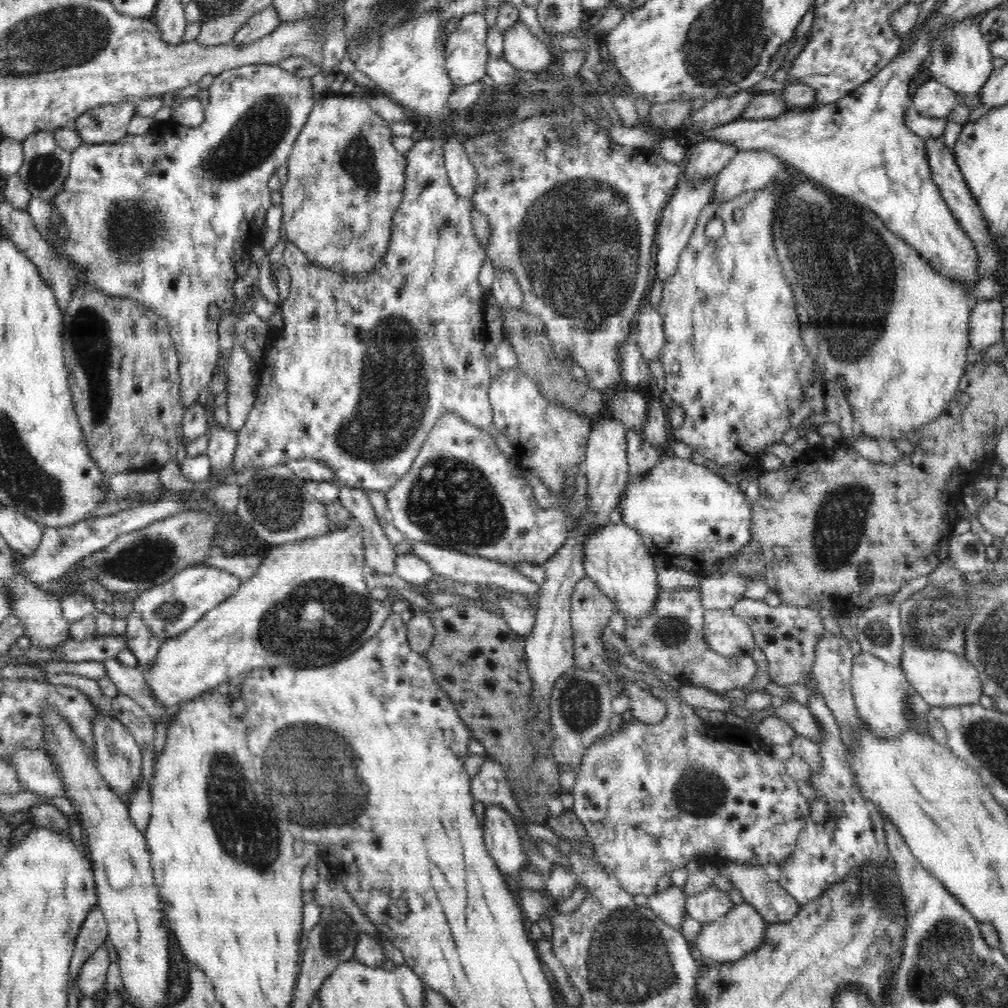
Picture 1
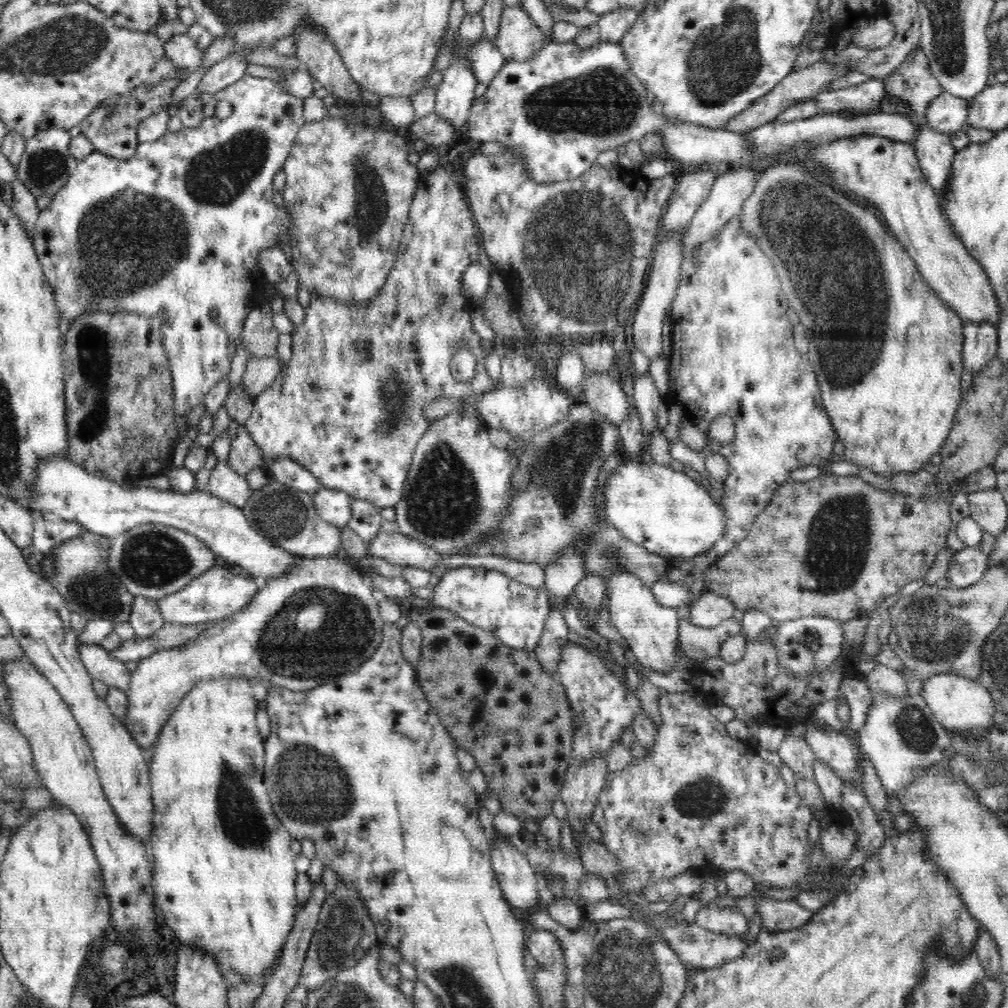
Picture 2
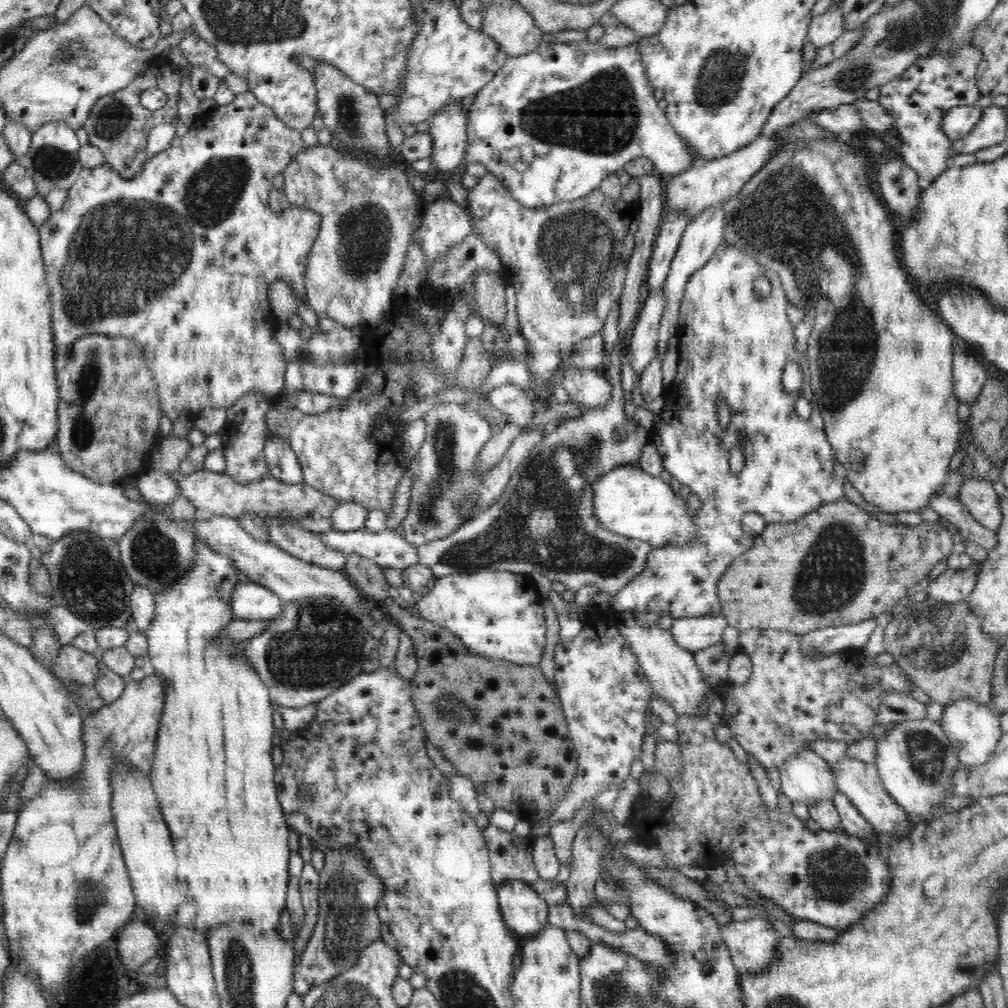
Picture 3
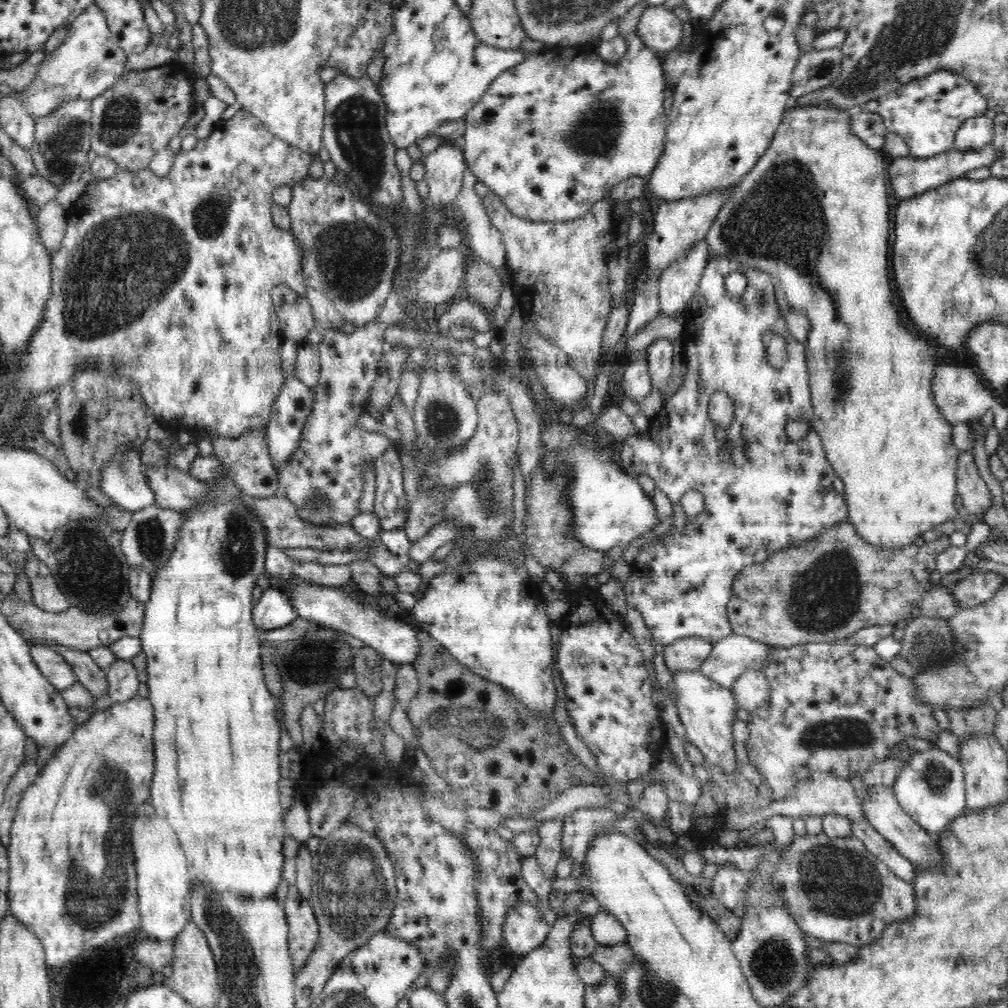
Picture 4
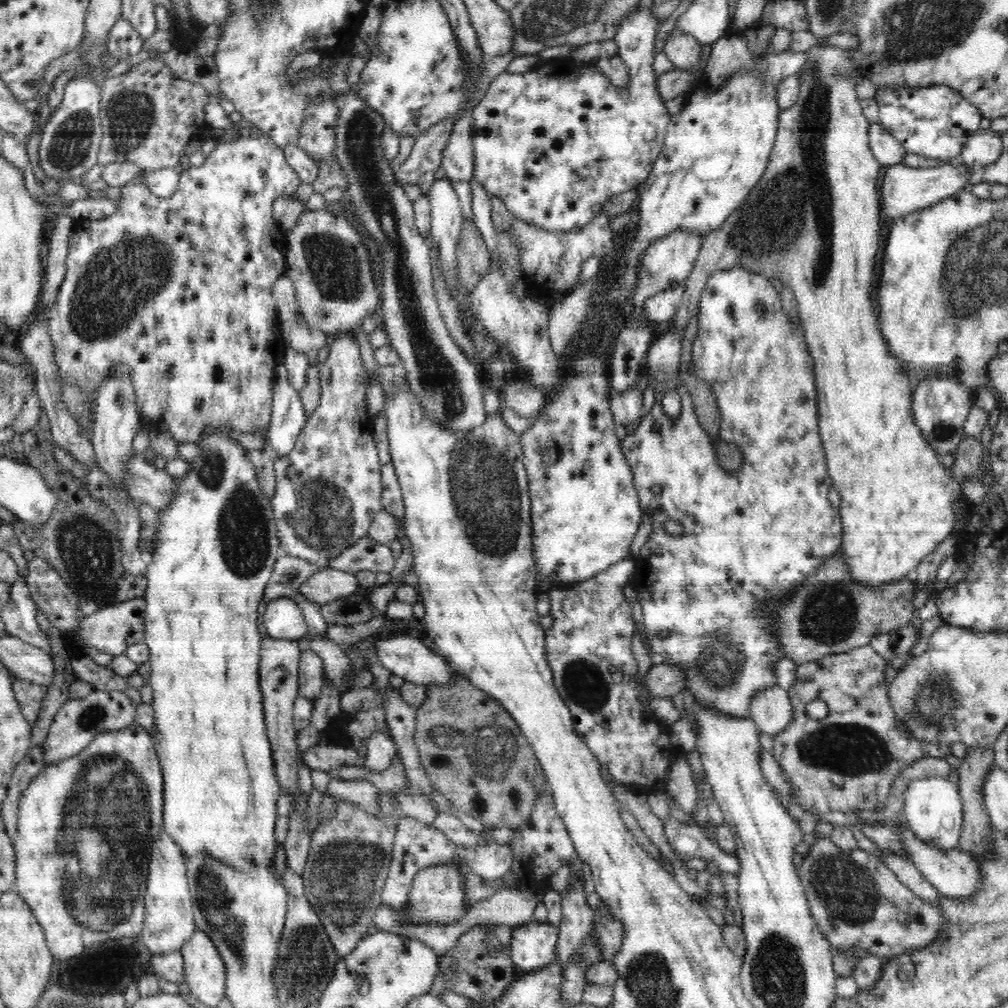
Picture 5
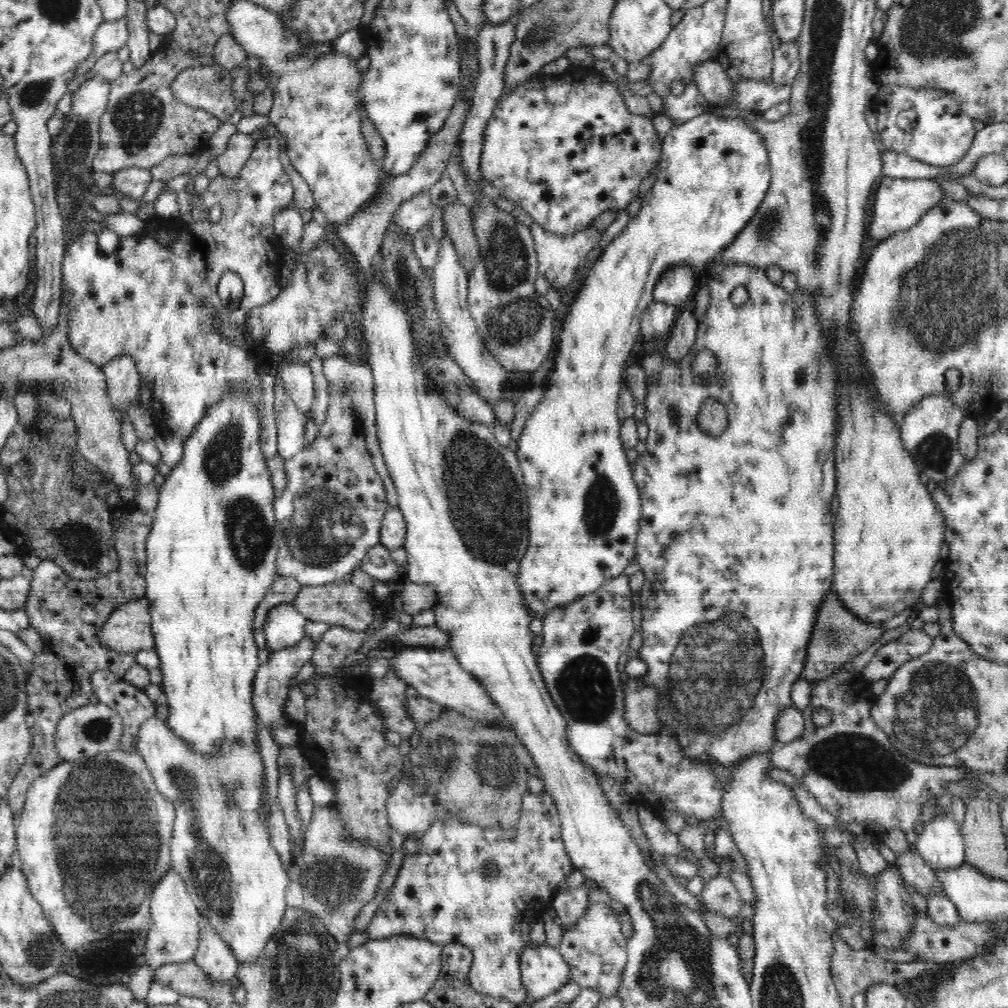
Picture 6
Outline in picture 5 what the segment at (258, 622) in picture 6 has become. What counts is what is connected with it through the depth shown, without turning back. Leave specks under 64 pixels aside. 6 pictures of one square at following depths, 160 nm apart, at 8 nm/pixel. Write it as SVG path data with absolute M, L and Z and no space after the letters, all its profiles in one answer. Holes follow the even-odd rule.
M282 552L282 556L274 564L271 579L264 591L266 604L278 598L291 599L301 584L320 569L316 563Z

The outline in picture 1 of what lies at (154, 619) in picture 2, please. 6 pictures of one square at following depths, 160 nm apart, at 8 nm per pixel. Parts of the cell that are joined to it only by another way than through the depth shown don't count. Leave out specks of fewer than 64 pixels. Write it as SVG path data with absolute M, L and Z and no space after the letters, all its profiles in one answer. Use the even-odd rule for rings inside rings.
M129 614L126 619L127 629L124 638L128 643L128 650L131 650L138 660L137 668L144 674L155 664L161 643L154 637L154 633L144 625L140 616L142 615Z

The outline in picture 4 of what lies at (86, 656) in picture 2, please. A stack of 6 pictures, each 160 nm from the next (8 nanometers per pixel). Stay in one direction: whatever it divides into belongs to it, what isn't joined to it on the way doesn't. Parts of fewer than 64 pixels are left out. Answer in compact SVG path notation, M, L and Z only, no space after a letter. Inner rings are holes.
M31 646L30 655L40 673L59 691L70 688L77 681L76 674L62 655L47 646Z

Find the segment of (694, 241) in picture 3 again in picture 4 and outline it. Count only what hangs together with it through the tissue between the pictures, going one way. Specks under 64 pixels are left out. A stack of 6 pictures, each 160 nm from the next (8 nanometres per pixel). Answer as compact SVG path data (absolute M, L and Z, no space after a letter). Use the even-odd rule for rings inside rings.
M706 239L699 240L690 252L674 260L659 276L658 300L661 315L676 317L687 309L710 262Z

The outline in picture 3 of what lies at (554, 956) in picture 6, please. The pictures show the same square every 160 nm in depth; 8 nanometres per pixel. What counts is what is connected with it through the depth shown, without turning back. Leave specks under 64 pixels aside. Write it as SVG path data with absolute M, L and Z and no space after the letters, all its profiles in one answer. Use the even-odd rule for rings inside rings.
M520 880L500 883L497 899L510 932L534 937L547 925L549 904L528 883Z

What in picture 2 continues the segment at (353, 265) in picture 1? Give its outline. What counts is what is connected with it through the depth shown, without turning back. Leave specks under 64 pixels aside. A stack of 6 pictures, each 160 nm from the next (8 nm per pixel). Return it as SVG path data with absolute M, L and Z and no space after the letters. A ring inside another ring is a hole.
M326 117L322 121L306 121L304 127L300 128L295 145L292 146L290 155L283 167L284 174L286 174L286 185L282 194L284 199L282 208L285 209L289 218L292 219L292 226L289 230L293 259L292 265L303 284L307 286L310 294L332 297L349 305L366 305L372 297L375 297L381 291L388 273L392 270L392 266L394 266L396 254L400 250L402 233L408 220L412 198L414 198L416 188L418 188L418 180L420 180L420 172L417 166L408 162L410 150L411 142L405 140L403 133L397 130L390 130L390 128L388 130L374 128L374 126L366 124L366 121L360 122L360 124L347 125L347 122L342 118Z

